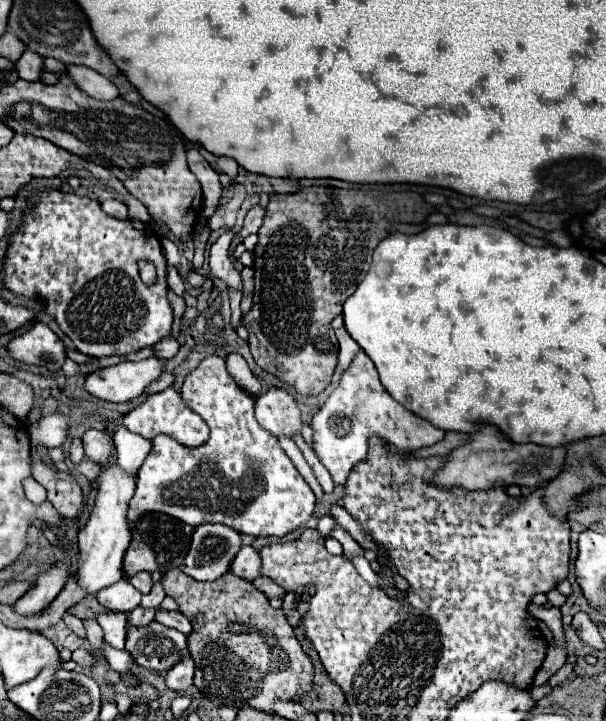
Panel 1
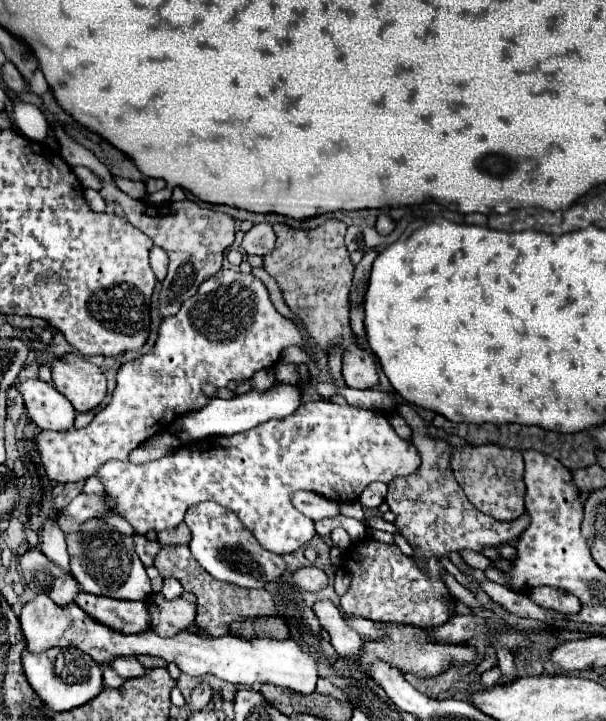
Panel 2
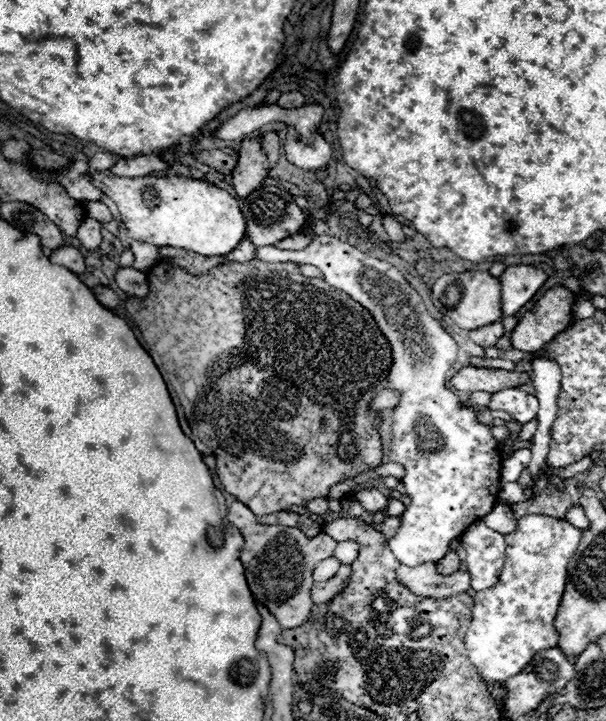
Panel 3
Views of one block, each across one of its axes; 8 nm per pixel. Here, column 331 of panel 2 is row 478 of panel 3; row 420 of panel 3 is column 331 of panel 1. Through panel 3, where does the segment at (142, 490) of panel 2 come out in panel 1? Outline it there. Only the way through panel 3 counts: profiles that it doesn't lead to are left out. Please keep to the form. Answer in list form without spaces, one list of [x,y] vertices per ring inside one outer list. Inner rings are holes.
[[[362,350],[354,356],[348,370],[342,374],[340,384],[328,396],[324,406],[314,414],[310,426],[314,430],[314,452],[320,458],[320,462],[328,468],[334,484],[340,486],[346,486],[348,474],[354,468],[354,464],[364,460],[368,452],[368,438],[372,434],[378,434],[402,452],[414,452],[426,446],[434,446],[444,438],[444,430],[432,426],[428,420],[406,410],[388,394],[388,390],[382,386],[378,378],[372,360]]]

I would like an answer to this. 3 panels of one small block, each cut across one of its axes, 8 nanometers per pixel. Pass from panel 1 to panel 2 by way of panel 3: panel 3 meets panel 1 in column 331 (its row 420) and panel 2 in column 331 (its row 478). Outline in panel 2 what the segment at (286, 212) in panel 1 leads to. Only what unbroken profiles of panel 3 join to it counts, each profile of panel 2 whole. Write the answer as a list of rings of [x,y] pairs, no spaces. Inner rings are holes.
[[[328,220],[324,226],[314,230],[292,230],[284,224],[274,224],[276,248],[264,256],[264,270],[278,282],[284,302],[288,308],[302,318],[304,328],[316,344],[330,350],[334,344],[344,348],[344,380],[350,388],[368,390],[378,384],[376,362],[370,352],[360,350],[354,344],[354,334],[350,330],[350,286],[354,264],[350,262],[348,250],[344,246],[346,224],[338,220]]]

